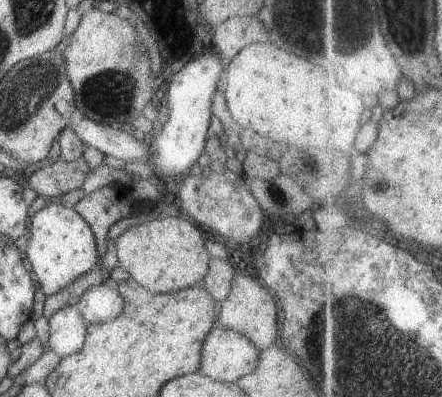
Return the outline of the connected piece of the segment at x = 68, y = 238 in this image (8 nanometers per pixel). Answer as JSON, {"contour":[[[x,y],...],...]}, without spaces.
{"contour":[[[50,200],[30,217],[26,235],[25,255],[45,296],[69,286],[99,263],[95,239],[86,220],[56,201]]]}

